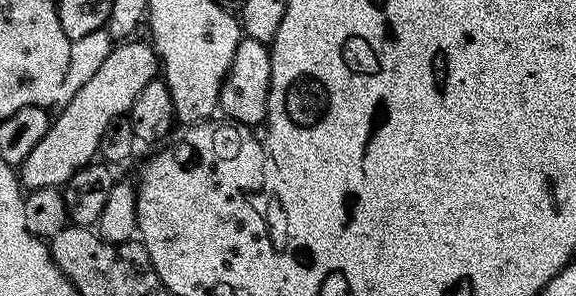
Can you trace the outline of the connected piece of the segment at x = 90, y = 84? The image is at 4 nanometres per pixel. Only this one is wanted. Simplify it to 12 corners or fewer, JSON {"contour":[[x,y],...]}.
{"contour":[[124,42],[63,105],[18,169],[63,189],[158,76],[151,43]]}

